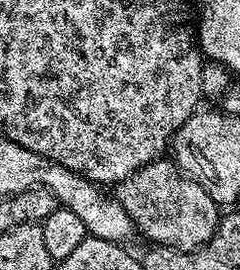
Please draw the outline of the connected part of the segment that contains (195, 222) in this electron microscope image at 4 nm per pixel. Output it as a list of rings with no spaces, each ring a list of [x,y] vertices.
[[[169,159],[147,163],[127,179],[118,181],[115,196],[123,211],[131,215],[134,228],[154,246],[165,245],[168,249],[195,251],[203,247],[215,235],[219,220],[219,207],[190,177],[185,176]]]

